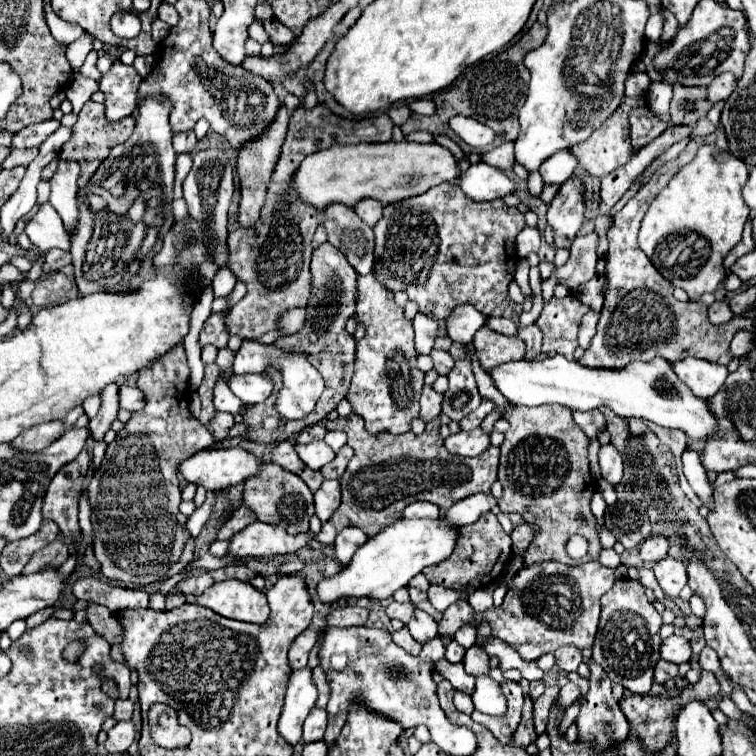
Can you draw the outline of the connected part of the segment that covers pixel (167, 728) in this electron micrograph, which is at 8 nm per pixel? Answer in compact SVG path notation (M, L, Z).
M155 704L149 710L149 726L157 746L181 748L191 740L189 728L181 726L177 720L177 712L173 712L173 708L167 708L165 704Z

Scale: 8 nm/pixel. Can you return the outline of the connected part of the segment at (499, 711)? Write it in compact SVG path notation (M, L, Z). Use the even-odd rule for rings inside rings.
M489 676L477 678L473 702L475 702L475 710L491 716L503 716L507 712L507 698L501 692L501 686L495 686L495 682Z

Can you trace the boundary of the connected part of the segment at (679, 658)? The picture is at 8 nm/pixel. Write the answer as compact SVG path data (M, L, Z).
M677 634L665 638L663 644L661 644L661 658L669 660L669 662L675 662L675 664L689 662L691 660L689 640L683 638L683 636L677 636Z

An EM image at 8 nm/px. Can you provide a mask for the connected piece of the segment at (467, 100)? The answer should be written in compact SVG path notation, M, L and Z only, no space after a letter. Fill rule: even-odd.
M535 22L523 36L521 40L507 48L503 54L489 54L483 60L475 62L473 66L467 66L463 76L459 76L449 88L433 94L433 102L435 102L435 114L433 116L415 116L411 114L409 120L401 126L403 134L409 134L413 130L425 130L429 134L445 134L451 140L455 140L467 154L469 152L477 152L477 154L485 154L487 150L503 144L503 142L513 142L517 140L519 134L519 122L517 122L517 112L519 108L525 104L525 96L527 96L527 86L529 86L529 70L523 64L523 58L527 52L539 48L545 42L547 36L547 26ZM455 114L463 114L469 118L479 120L481 124L489 126L495 130L495 140L485 146L485 148L471 148L467 144L463 144L461 138L455 138L455 132L449 130L449 118L453 118Z

